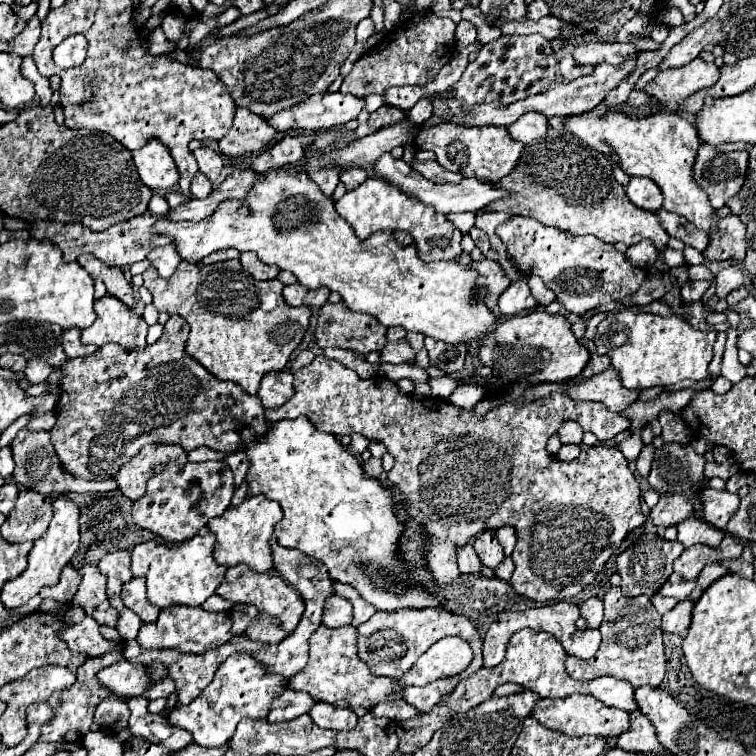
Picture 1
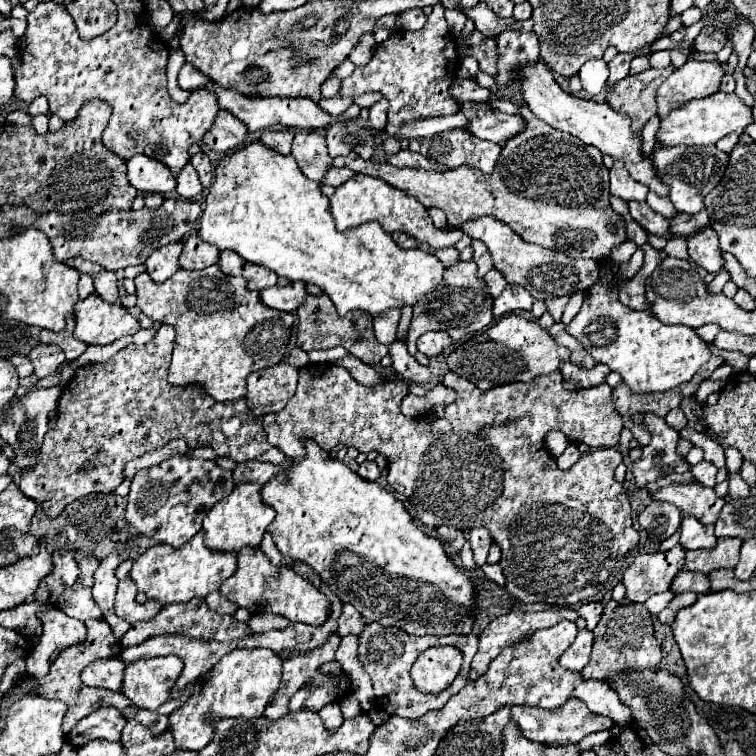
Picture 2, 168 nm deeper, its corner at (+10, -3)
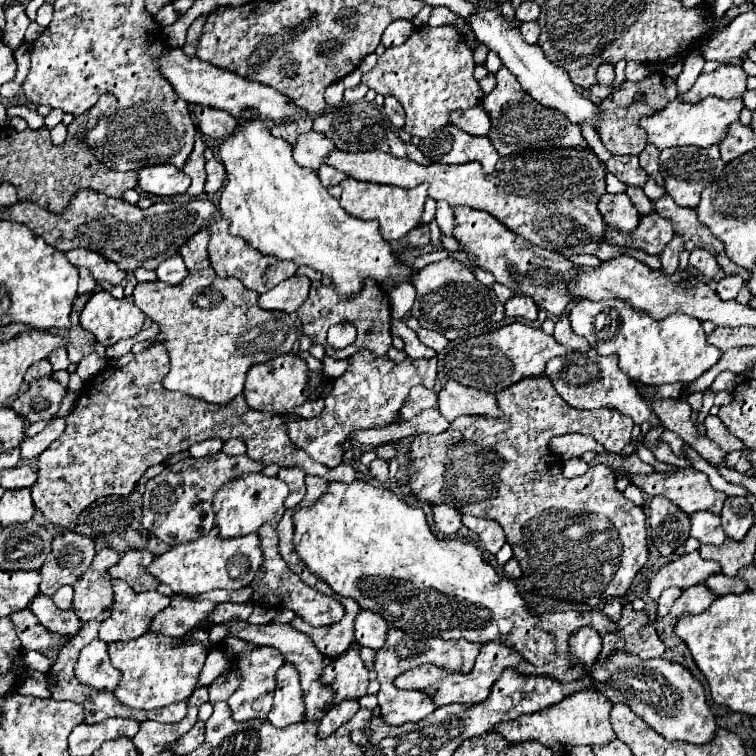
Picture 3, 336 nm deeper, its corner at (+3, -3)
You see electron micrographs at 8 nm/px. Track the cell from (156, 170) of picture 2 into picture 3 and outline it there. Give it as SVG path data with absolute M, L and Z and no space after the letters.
M155 165L139 171L139 187L151 195L181 195L187 193L189 185L191 179L185 173L181 173L181 169L177 169L175 165Z

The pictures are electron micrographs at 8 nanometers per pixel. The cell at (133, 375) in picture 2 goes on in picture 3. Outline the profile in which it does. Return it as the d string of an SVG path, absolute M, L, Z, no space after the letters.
M155 345L137 353L129 365L119 369L107 367L83 385L75 409L65 419L65 431L39 455L39 479L31 487L35 507L51 523L67 527L99 497L129 495L151 465L211 437L219 437L221 441L241 439L247 447L247 457L263 461L265 465L301 467L305 473L319 475L327 481L355 481L355 469L351 465L341 463L335 469L327 469L307 453L295 449L281 415L249 409L243 395L227 405L211 405L179 391L167 391L161 385L167 373L169 355L163 345Z

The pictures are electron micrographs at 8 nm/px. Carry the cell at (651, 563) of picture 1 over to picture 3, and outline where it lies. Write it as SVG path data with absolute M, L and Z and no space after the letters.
M699 551L687 553L677 561L671 561L669 565L663 565L655 577L649 583L649 597L651 599L659 599L661 593L669 587L681 587L687 589L691 585L703 583L707 581L709 575L717 575L721 573L719 563L715 561L705 561Z

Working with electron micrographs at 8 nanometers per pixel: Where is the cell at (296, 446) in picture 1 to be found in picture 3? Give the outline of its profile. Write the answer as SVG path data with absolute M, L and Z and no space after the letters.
M353 481L353 483L329 483L327 487L327 493L313 505L313 507L307 507L307 509L299 509L295 515L295 549L299 553L299 557L305 561L305 565L311 569L311 573L315 573L317 577L321 577L335 593L343 595L343 597L353 597L355 601L359 601L359 605L363 605L363 609L369 609L369 611L375 611L379 613L385 621L389 621L389 627L397 627L397 629L403 629L403 631L409 631L409 633L419 633L423 637L441 637L441 639L467 639L467 641L473 641L473 643L491 643L491 641L503 641L507 643L511 649L515 649L519 655L523 655L525 661L529 661L531 665L545 665L545 663L551 663L555 661L555 635L549 633L549 631L543 631L543 629L537 629L537 621L539 617L535 613L531 613L531 609L527 607L527 601L521 597L521 593L517 591L517 585L499 575L495 571L493 565L489 565L483 557L483 551L473 545L473 543L463 543L463 541L457 541L457 539L439 539L431 533L429 525L427 525L427 519L425 519L425 513L423 509L415 509L415 507L409 507L407 503L403 503L395 493L391 493L389 489L383 489L383 487L375 487L371 483L363 483L363 481Z

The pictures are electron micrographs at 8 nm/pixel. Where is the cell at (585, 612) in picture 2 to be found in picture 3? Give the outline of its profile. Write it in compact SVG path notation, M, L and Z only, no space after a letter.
M609 599L609 601L605 603L605 607L603 607L603 613L605 613L609 619L619 621L619 617L621 617L621 607L623 607L621 599Z

